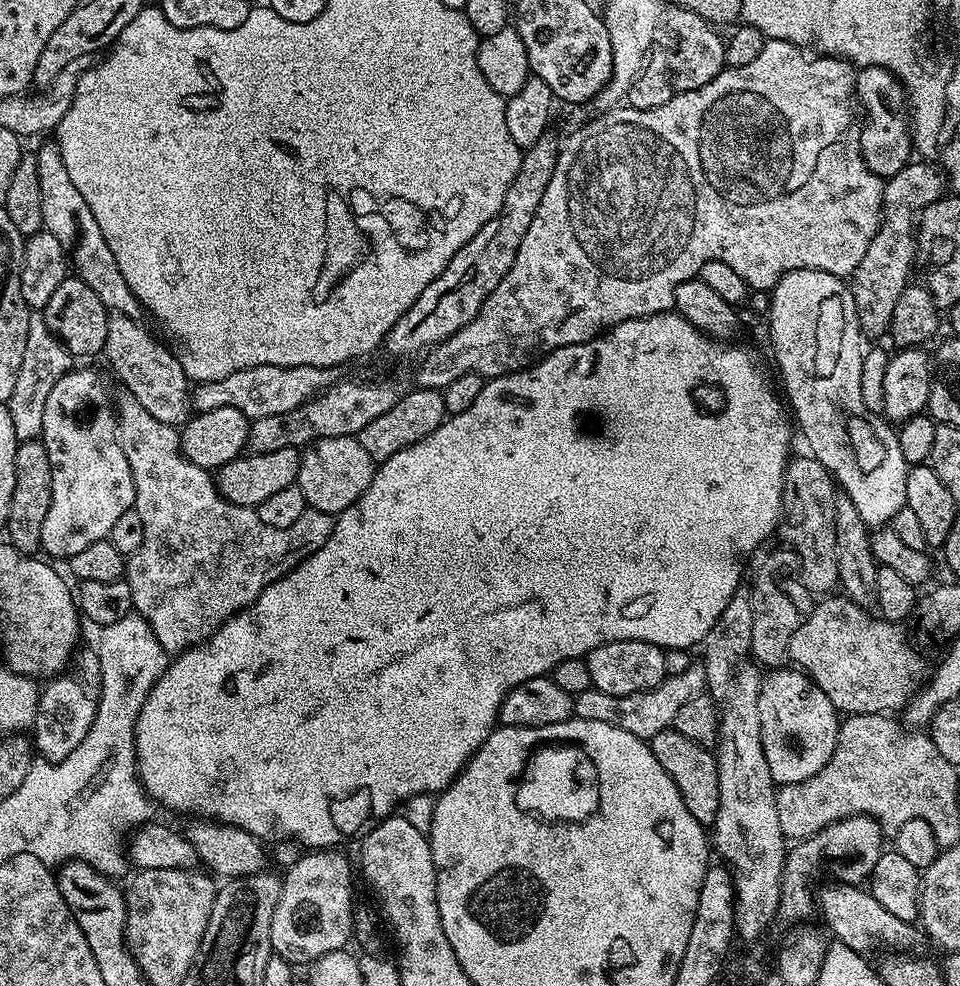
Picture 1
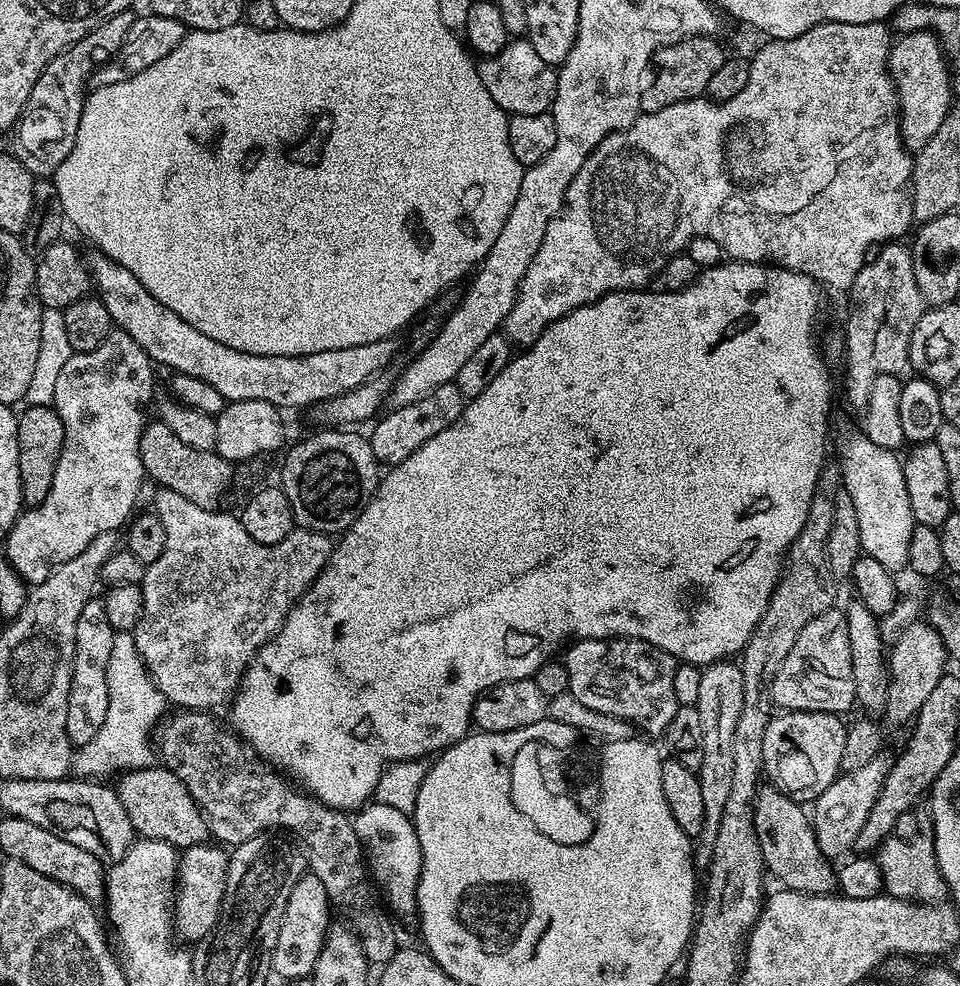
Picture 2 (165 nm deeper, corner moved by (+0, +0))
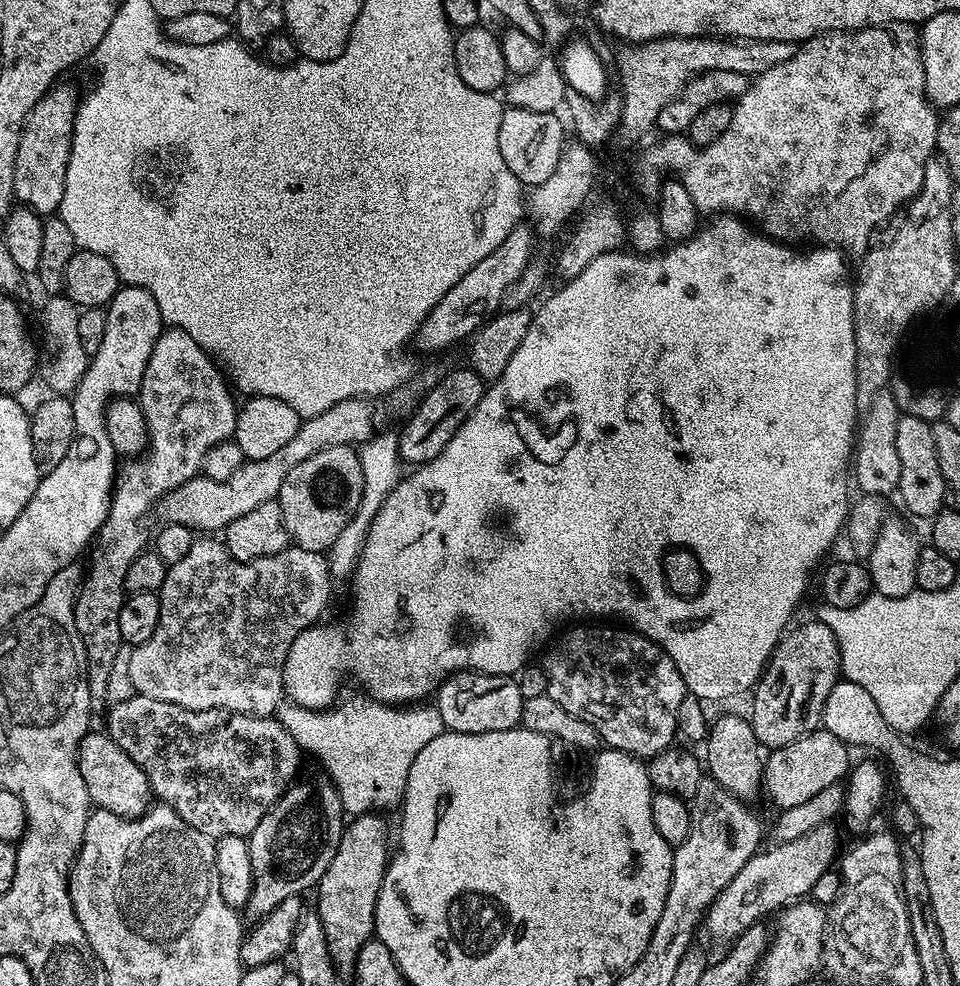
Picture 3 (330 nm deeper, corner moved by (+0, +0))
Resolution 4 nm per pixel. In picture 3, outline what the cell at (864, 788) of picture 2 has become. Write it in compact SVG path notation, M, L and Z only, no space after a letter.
M832 822L820 825L796 841L777 843L774 848L765 847L752 856L750 862L746 862L746 866L742 866L742 870L734 874L732 881L708 907L706 928L708 924L709 938L731 942L750 926L761 923L765 919L763 916L771 917L789 902L807 897L814 882L818 882L822 874L829 872L837 859L836 843L839 842L840 836L836 833L835 826Z

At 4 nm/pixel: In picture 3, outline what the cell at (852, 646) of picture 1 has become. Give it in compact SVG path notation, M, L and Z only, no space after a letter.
M812 618L805 624L797 623L787 634L781 636L779 644L772 652L772 658L764 673L757 680L752 696L752 729L758 742L765 749L781 748L808 732L815 732L821 727L820 715L824 709L826 698L830 698L830 690L834 690L836 681L841 679L840 651L838 642L828 626L818 618Z

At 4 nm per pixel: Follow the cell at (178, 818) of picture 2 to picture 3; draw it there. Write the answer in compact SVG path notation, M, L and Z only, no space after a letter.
M89 731L79 746L79 770L93 807L135 820L148 811L152 791L145 771L105 731Z

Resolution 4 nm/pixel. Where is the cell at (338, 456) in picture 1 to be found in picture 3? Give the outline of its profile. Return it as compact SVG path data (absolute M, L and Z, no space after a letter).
M330 446L326 450L318 450L306 462L294 466L282 482L282 490L278 497L282 506L282 522L286 522L288 539L293 545L302 550L314 550L315 552L327 553L334 546L338 534L350 522L350 518L358 510L362 502L362 490L364 489L364 475L362 474L362 462L359 451L352 446Z

